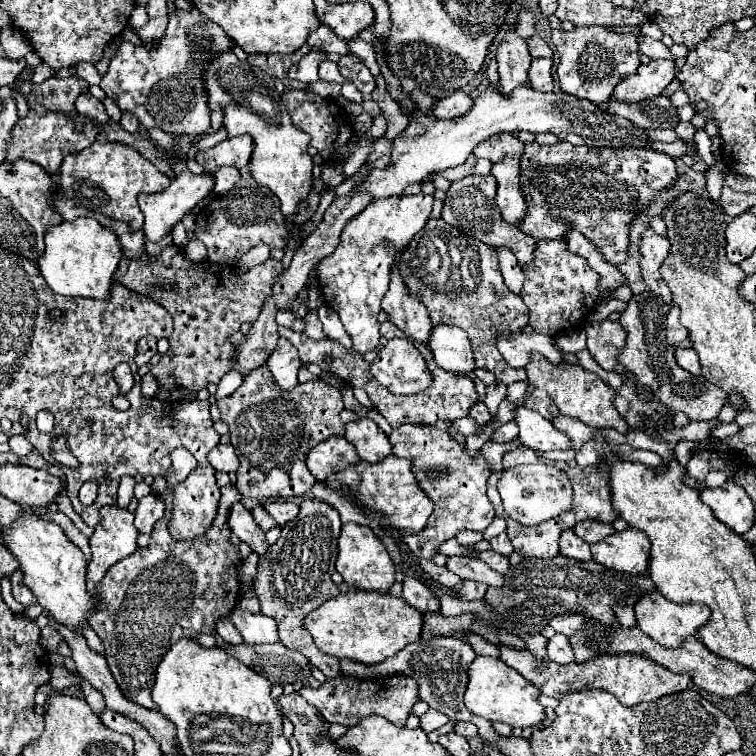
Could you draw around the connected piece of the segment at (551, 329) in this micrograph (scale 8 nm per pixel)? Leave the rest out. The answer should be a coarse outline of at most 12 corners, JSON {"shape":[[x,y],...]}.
{"shape":[[538,241],[522,301],[536,333],[558,335],[606,293],[566,243]]}

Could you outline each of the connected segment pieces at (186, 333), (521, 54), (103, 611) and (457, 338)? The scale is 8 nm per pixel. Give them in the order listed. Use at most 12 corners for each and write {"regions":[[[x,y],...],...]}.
{"regions":[[[166,245],[114,281],[174,319],[158,391],[200,391],[234,365],[282,263],[238,275]],[[508,31],[498,47],[498,91],[528,83],[532,57],[526,41]],[[224,485],[210,531],[118,561],[88,623],[124,697],[150,693],[164,653],[236,607],[240,554]],[[434,327],[430,349],[448,373],[474,375],[466,331]]]}

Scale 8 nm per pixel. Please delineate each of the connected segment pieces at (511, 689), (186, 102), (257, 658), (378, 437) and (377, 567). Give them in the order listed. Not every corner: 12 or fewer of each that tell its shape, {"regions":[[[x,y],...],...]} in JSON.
{"regions":[[[476,657],[464,703],[518,729],[546,719],[538,687],[502,659]],[[174,9],[122,45],[100,87],[146,129],[210,129],[204,73],[228,35]],[[224,645],[272,685],[306,683],[308,659],[272,645]],[[366,417],[348,423],[344,437],[362,461],[392,455],[384,431]],[[342,525],[336,571],[388,593],[396,567],[370,527]]]}

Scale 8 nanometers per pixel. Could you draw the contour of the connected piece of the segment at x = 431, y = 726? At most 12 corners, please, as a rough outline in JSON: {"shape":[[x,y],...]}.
{"shape":[[434,709],[420,717],[420,727],[430,733],[450,719]]}

